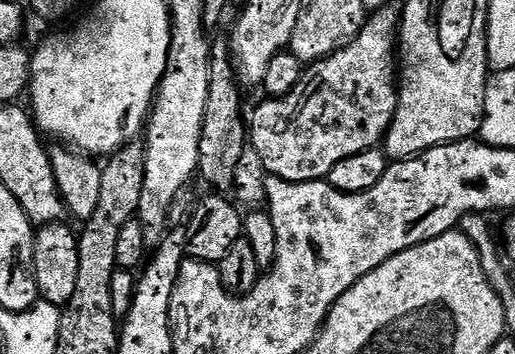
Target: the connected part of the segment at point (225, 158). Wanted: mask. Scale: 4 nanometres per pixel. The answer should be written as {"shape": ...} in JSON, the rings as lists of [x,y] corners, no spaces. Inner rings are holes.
{"shape":[[[226,36],[215,37],[211,42],[211,66],[209,67],[209,103],[205,103],[205,123],[201,131],[201,151],[199,152],[199,173],[209,184],[212,190],[227,191],[234,183],[234,171],[237,161],[241,158],[242,149],[245,146],[245,121],[239,118],[239,89],[235,62],[231,56],[229,41]]]}

